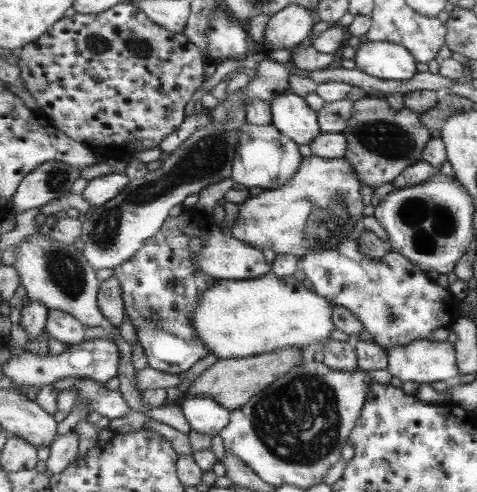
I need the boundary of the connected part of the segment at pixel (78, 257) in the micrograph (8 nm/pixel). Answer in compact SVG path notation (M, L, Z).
M41 232L29 235L28 239L15 246L14 266L20 274L21 286L26 289L25 296L29 301L40 302L49 309L72 314L88 327L98 327L107 322L98 303L99 278L81 249L77 250L73 245L53 240Z

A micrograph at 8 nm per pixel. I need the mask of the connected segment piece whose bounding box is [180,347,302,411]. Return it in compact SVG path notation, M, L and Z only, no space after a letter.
M301 348L275 349L271 353L253 355L252 357L219 359L210 364L191 384L180 399L187 396L211 397L225 410L232 411L246 405L253 394L257 394L267 385L271 385L279 376L287 373L301 363Z

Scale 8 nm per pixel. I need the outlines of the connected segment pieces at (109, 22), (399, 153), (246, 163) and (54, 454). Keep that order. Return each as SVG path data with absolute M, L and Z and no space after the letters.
M133 1L121 2L112 9L99 14L81 14L76 12L70 17L62 18L39 40L25 45L18 59L22 79L27 90L36 98L40 114L48 118L58 132L61 131L67 134L67 136L73 138L73 141L87 146L95 155L105 158L117 158L125 154L133 155L134 153L155 148L165 138L172 137L177 131L179 124L183 122L183 110L185 110L187 102L191 100L195 88L203 82L203 56L199 58L199 48L182 32L174 33L154 23Z
M364 96L352 102L351 116L340 133L348 139L348 150L342 158L352 164L361 184L372 189L391 184L409 166L423 161L429 132L419 117L419 113L405 107L393 109L384 98Z
M247 122L241 127L240 142L236 152L237 161L232 167L232 182L243 185L247 189L259 187L261 190L273 190L283 186L295 177L304 158L298 152L298 146L291 139L281 135L272 125L255 126Z
M71 432L66 435L60 435L54 439L50 446L50 455L46 460L47 472L57 474L63 472L80 453L80 434Z

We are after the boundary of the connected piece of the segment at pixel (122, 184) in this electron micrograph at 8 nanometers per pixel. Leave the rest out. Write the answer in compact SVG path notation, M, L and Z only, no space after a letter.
M125 172L101 175L88 182L83 197L94 209L119 196L129 182L130 179Z

